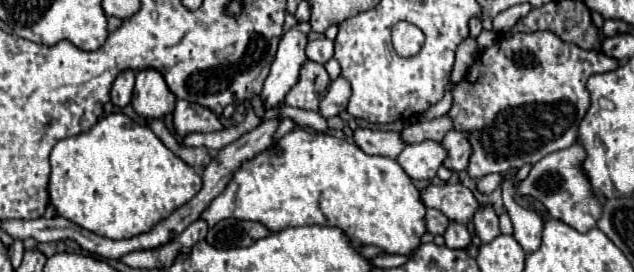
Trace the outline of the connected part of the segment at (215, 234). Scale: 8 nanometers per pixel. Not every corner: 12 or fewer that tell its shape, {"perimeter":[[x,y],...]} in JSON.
{"perimeter":[[226,218],[208,230],[216,248],[240,248],[266,238],[260,222]]}

